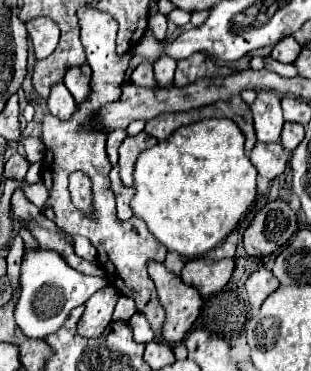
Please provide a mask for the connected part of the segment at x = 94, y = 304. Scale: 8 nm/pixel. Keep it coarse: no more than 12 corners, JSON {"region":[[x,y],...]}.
{"region":[[95,292],[77,324],[83,338],[99,338],[113,320],[119,294]]}

